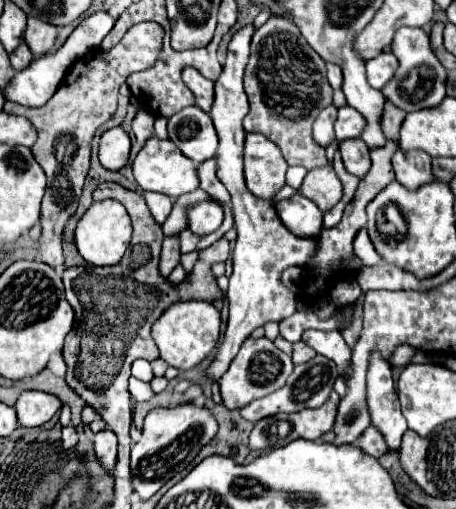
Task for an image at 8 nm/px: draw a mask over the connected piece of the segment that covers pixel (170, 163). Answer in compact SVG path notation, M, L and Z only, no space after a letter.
M155 135L143 145L143 149L139 151L139 155L133 161L133 175L135 181L139 183L139 187L143 191L157 191L157 193L165 193L171 199L177 199L185 193L191 193L199 187L199 179L197 179L197 167L195 163L185 157L177 145L173 145L171 141L161 141Z

